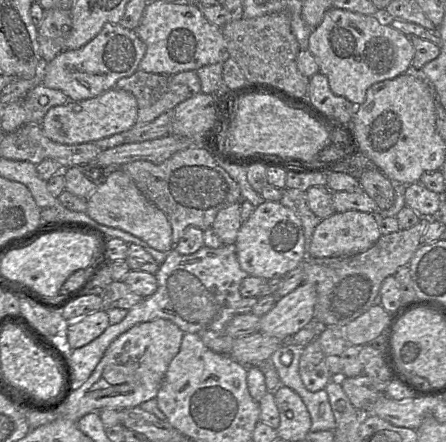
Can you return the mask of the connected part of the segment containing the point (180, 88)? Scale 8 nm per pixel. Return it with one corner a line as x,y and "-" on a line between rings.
137,70
133,75
121,78
115,88
130,92
137,101
137,119
135,125
144,125
155,120
162,113
172,111
179,103
201,93
201,83
196,71
183,71
171,75
146,73

